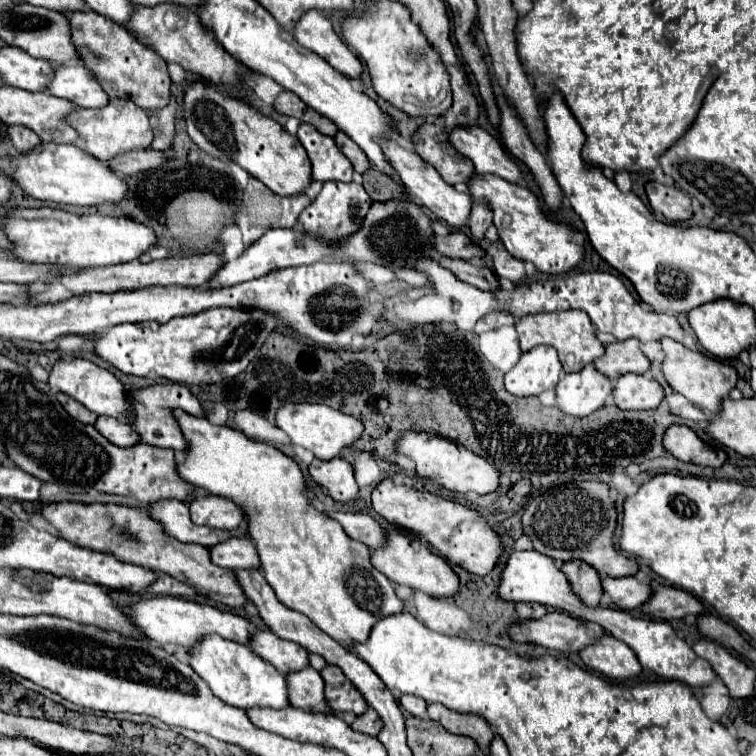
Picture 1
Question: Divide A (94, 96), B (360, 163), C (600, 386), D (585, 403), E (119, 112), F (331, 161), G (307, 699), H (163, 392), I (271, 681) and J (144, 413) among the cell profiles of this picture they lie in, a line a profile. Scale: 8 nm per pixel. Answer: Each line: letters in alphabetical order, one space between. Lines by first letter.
A
B
C D
E
F
G
H J
I

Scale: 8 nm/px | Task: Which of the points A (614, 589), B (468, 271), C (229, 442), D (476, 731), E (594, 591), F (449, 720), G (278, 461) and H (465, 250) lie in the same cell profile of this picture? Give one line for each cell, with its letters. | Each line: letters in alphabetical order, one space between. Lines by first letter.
A
B
C G
D F
E
H

